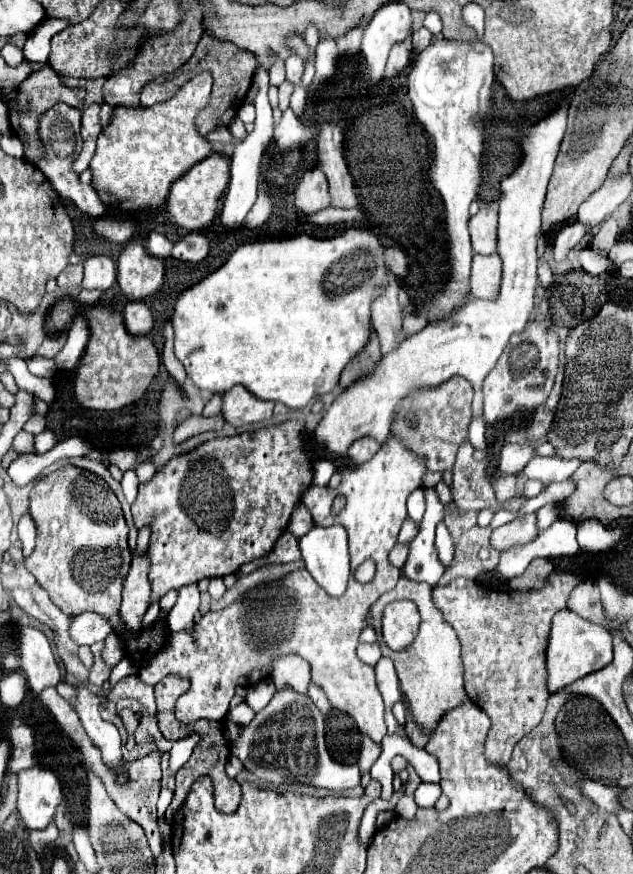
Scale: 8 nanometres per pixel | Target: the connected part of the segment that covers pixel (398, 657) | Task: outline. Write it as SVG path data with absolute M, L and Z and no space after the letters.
M400 577L398 585L384 593L372 607L370 607L370 617L372 617L372 627L376 633L380 633L380 617L382 617L382 609L386 607L386 603L396 601L396 599L410 599L418 605L418 611L422 615L422 625L420 625L420 633L416 637L416 641L412 643L410 649L406 651L392 651L386 649L382 637L378 637L378 645L382 649L382 655L390 657L394 661L396 673L398 673L398 681L400 681L400 691L406 697L408 705L410 705L410 713L414 717L414 721L422 727L422 729L436 729L436 725L440 723L440 719L454 707L470 701L466 691L464 691L464 681L462 681L462 659L460 659L460 641L454 633L454 629L442 619L442 613L436 609L436 605L432 603L432 587L426 583L418 583L418 581L410 581L406 577Z

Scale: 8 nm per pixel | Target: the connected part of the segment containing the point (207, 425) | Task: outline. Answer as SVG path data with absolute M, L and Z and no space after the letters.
M222 413L212 415L212 417L192 415L192 417L184 419L184 421L178 425L178 429L176 429L176 433L174 433L174 441L176 441L176 443L182 443L184 439L188 439L188 437L192 437L192 435L198 435L198 433L202 433L202 431L220 431L220 429L224 427L224 423L226 423L226 421L224 421Z

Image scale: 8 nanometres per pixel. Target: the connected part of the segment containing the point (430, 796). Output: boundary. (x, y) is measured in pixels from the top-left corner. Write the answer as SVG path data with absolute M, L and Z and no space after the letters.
M420 783L414 797L416 797L416 805L418 807L434 807L434 803L438 801L442 789L436 783Z

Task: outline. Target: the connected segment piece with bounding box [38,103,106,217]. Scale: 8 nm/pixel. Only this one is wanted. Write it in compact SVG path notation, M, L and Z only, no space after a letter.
M58 103L38 119L38 137L46 149L46 157L38 163L38 169L48 177L48 181L54 185L56 193L60 197L72 199L80 211L88 213L90 217L100 217L106 213L106 205L102 205L96 189L88 183L86 187L80 183L80 175L72 171L74 159L82 151L82 137L80 137L80 111L74 107L68 107L66 103Z

